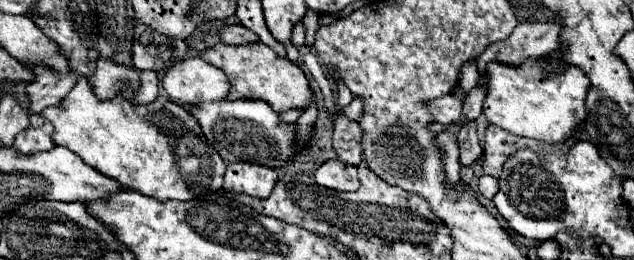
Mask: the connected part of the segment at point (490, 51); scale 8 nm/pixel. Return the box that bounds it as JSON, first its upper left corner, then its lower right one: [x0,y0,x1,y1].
[478,23,560,73]

